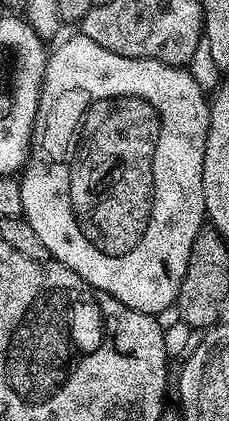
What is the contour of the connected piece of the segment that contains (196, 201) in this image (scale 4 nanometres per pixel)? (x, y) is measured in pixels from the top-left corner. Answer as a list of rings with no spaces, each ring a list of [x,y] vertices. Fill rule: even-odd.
[[[81,32],[75,38],[66,38],[53,51],[49,51],[40,83],[42,91],[38,94],[38,110],[42,114],[33,115],[32,137],[28,146],[32,153],[24,163],[21,171],[22,209],[26,223],[40,236],[47,255],[53,261],[67,266],[76,276],[80,276],[98,294],[107,294],[120,304],[133,310],[155,316],[161,310],[169,310],[178,300],[179,274],[188,264],[188,252],[192,252],[192,240],[196,232],[204,224],[206,218],[206,201],[202,187],[202,169],[204,168],[204,144],[208,132],[209,107],[208,98],[194,82],[189,69],[168,66],[163,62],[147,58],[129,58],[116,52],[108,52],[108,48],[100,48],[92,40],[88,40]],[[114,197],[122,198],[126,206],[134,206],[134,218],[126,214],[122,222],[126,227],[122,234],[126,238],[114,238],[118,234],[118,226],[114,223]]]

